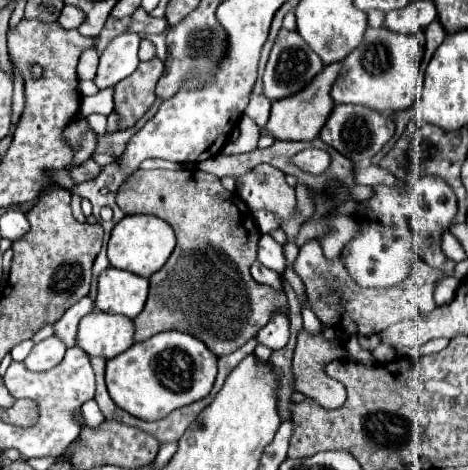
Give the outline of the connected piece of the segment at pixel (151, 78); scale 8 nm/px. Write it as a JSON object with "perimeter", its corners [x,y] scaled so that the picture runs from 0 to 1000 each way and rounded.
{"perimeter":[[[335,121],[297,134],[293,151],[267,164],[241,198],[246,236],[254,245],[254,270],[250,274],[276,274],[284,270],[327,223],[331,215],[331,181],[340,164],[348,160],[348,130]]]}

